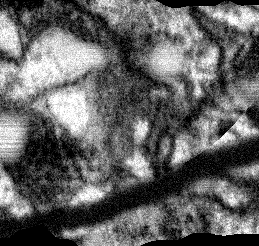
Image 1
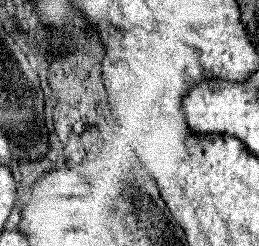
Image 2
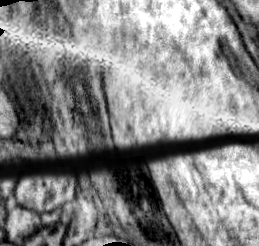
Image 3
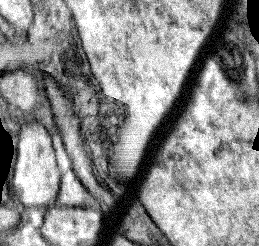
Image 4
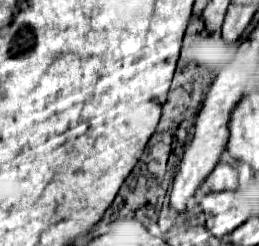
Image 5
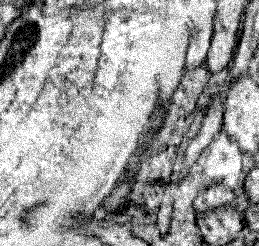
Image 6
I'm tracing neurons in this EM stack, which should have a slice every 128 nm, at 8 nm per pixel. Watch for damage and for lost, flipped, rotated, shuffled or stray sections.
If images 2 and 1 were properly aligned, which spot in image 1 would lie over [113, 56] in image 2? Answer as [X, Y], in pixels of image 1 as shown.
[109, 71]

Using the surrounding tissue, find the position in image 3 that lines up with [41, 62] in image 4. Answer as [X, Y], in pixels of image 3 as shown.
[49, 81]

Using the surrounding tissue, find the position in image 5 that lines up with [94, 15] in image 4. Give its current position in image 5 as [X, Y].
[165, 14]

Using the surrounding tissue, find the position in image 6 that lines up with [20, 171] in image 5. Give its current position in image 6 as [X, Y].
[26, 163]

